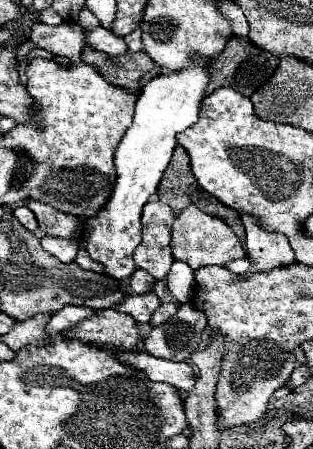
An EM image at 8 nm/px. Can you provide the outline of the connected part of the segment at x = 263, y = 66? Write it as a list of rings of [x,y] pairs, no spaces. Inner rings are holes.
[[[233,37],[233,39],[229,39],[225,51],[209,63],[211,79],[209,79],[209,85],[205,89],[205,95],[211,95],[219,87],[231,87],[237,93],[249,97],[263,83],[269,81],[269,75],[273,75],[273,71],[277,69],[277,63],[279,63],[279,59],[275,55],[269,55],[267,51],[261,51],[259,47],[253,47],[253,43],[249,43],[247,37]]]

